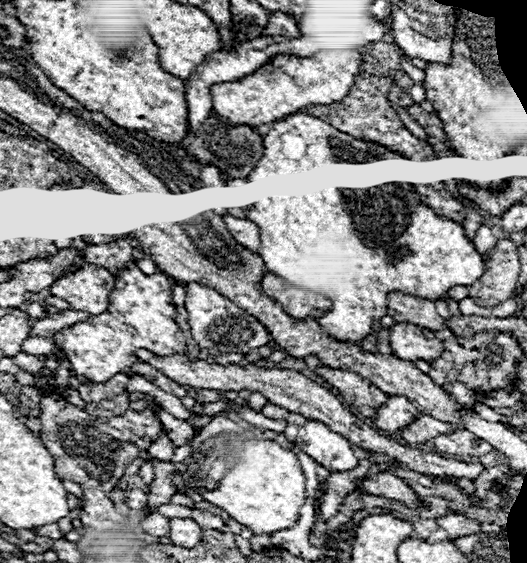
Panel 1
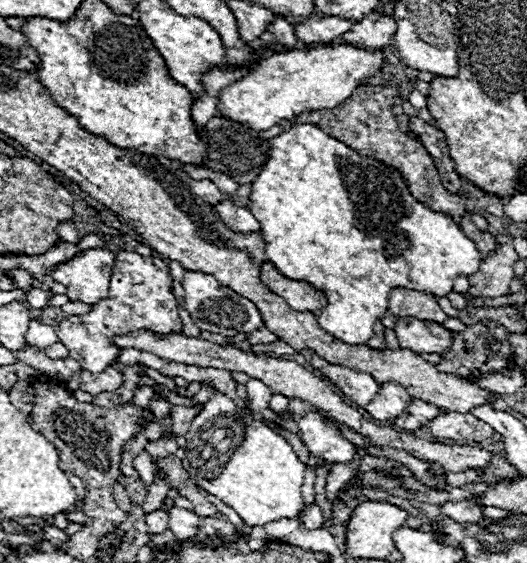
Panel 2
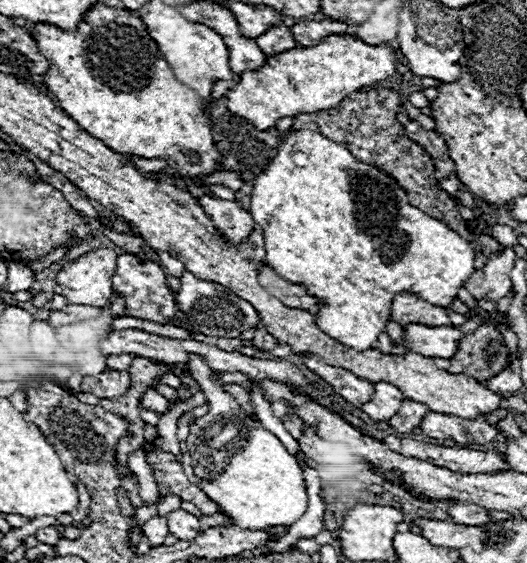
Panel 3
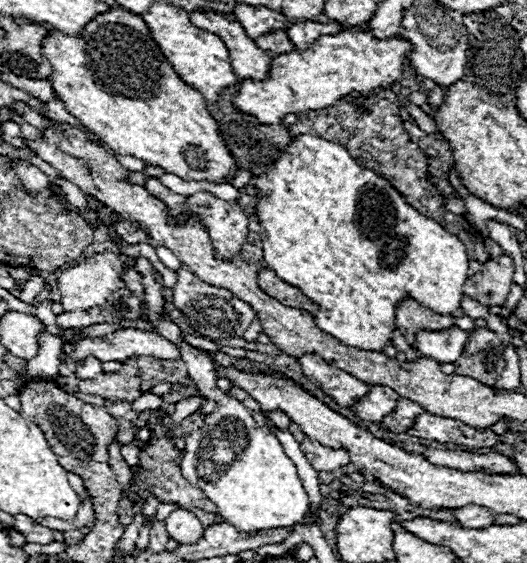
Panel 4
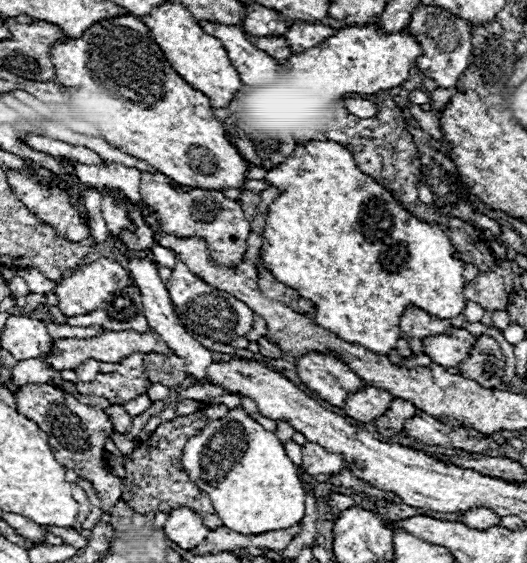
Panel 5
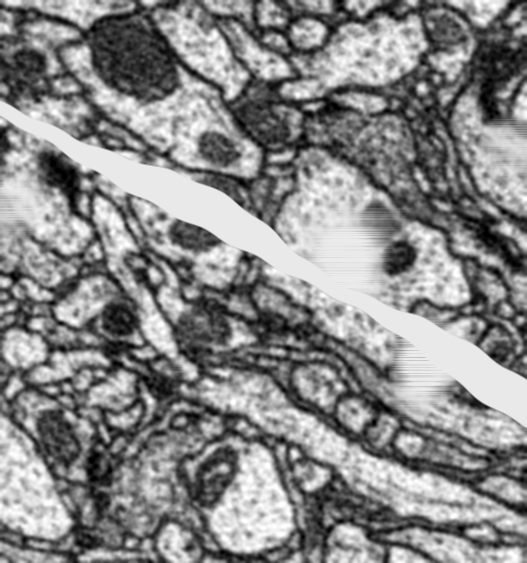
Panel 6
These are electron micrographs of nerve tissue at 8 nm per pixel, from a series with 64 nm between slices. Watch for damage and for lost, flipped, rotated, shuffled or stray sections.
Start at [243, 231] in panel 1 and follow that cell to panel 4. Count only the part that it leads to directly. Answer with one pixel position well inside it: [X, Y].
[228, 226]

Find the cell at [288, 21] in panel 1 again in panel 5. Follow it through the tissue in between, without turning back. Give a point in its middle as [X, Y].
[278, 48]

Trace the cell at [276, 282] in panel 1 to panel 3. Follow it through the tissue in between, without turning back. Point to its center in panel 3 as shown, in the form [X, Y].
[295, 296]

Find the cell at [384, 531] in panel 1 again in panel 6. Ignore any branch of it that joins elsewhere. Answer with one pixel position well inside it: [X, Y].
[351, 556]

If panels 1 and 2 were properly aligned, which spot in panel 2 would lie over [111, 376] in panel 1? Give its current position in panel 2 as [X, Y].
[110, 362]

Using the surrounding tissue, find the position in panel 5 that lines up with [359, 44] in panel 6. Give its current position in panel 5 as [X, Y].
[356, 50]

